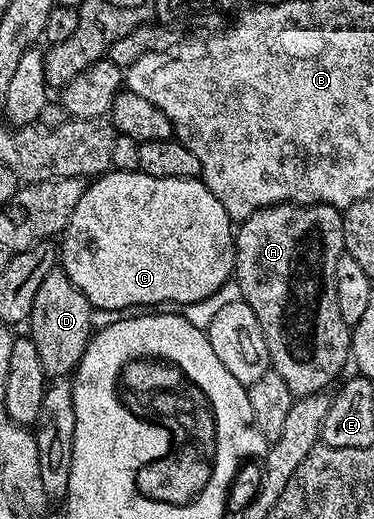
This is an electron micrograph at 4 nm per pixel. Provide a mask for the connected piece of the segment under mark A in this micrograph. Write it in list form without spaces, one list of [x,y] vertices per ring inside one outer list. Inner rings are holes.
[[[283,202],[277,206],[267,206],[254,212],[245,222],[235,227],[236,235],[236,268],[234,281],[240,285],[242,301],[254,308],[254,316],[258,316],[258,324],[262,328],[262,336],[266,336],[266,348],[271,369],[286,380],[290,392],[296,398],[305,398],[311,394],[318,394],[329,389],[328,385],[344,370],[344,365],[349,365],[350,351],[352,348],[352,332],[342,320],[342,312],[338,312],[338,292],[334,292],[334,268],[338,264],[341,254],[344,253],[344,237],[342,236],[343,213],[337,207],[327,206],[319,202],[313,206],[296,206],[292,202]]]

